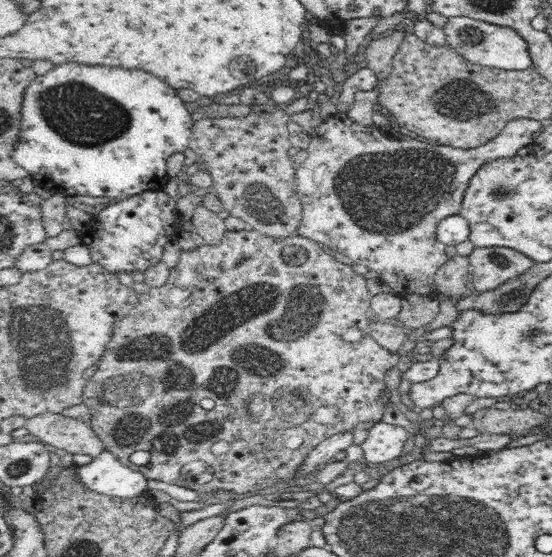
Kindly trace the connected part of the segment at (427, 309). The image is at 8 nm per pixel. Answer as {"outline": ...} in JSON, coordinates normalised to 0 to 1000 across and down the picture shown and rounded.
{"outline":[[[743,528],[726,537],[726,557],[716,578],[755,591],[779,580],[795,558],[795,540],[788,528]]]}

